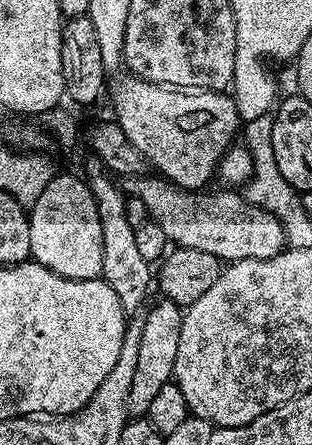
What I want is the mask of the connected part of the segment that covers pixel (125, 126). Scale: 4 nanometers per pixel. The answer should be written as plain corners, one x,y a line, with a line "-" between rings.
122,73
108,84
107,95
113,98
115,122
127,133
131,145
143,153
146,164
186,191
204,188
201,186
214,178
217,164
234,142
233,134
239,131
232,98
219,91
174,89

